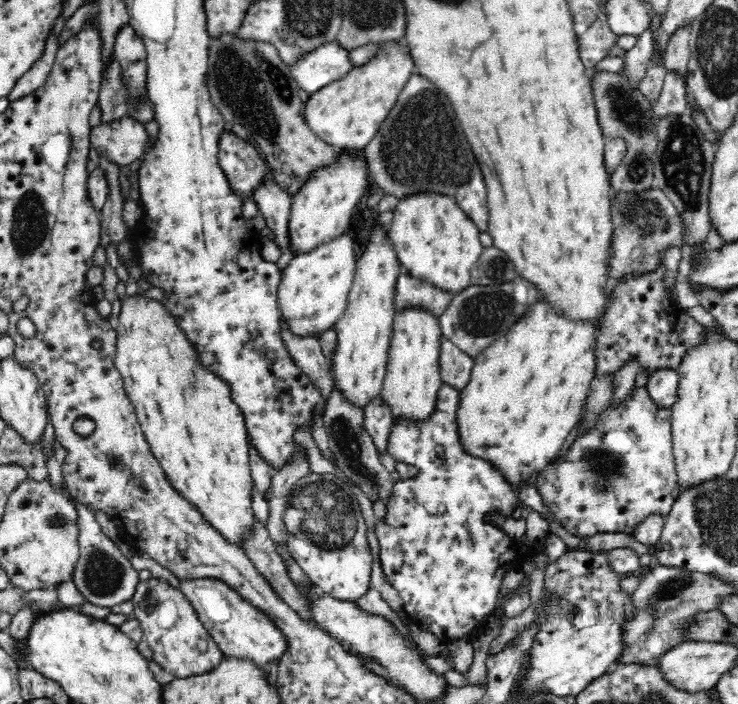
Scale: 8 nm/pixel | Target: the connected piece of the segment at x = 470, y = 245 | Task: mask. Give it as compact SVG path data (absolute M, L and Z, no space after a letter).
M426 190L401 196L393 210L393 219L387 230L390 239L393 240L401 266L410 270L412 277L430 280L437 286L450 290L453 294L458 294L470 286L470 270L482 254L481 232L469 215L460 208L453 196Z

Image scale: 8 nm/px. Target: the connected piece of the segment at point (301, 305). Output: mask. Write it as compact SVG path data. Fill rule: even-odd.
M348 232L334 237L326 244L318 244L318 248L297 255L286 271L282 273L281 284L278 290L278 302L281 309L281 317L284 318L296 335L319 336L325 331L333 328L338 322L338 318L346 311L347 300L354 280L356 262L359 248L354 246L352 236Z

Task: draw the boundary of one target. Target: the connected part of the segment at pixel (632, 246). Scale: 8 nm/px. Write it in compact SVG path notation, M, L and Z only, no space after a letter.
M660 187L611 194L610 218L613 231L608 258L608 284L616 286L627 277L646 275L663 264L667 248L685 245L682 213Z

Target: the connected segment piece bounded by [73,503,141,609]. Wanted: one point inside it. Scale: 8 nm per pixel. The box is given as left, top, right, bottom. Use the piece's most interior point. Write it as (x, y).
(104, 574)

